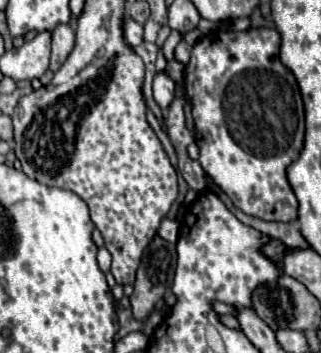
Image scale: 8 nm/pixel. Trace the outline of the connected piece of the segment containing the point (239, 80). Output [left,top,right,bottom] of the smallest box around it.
[185,27,305,223]

